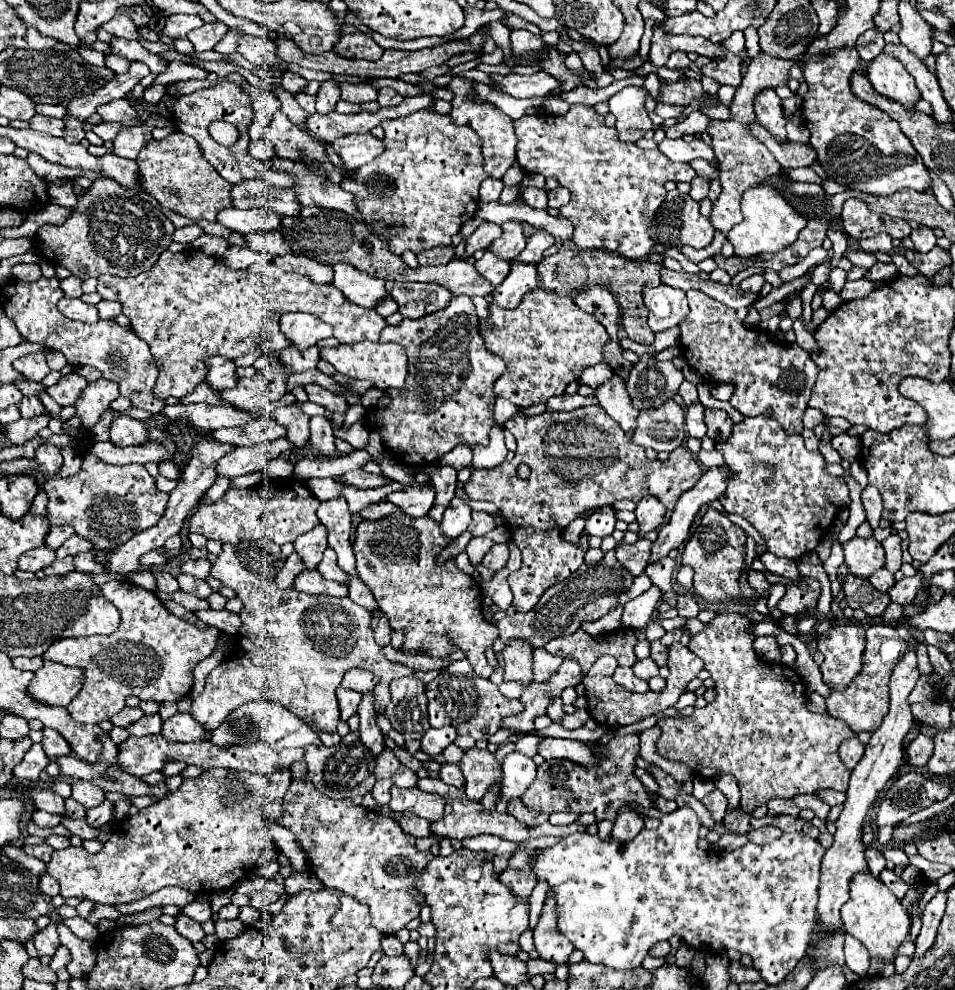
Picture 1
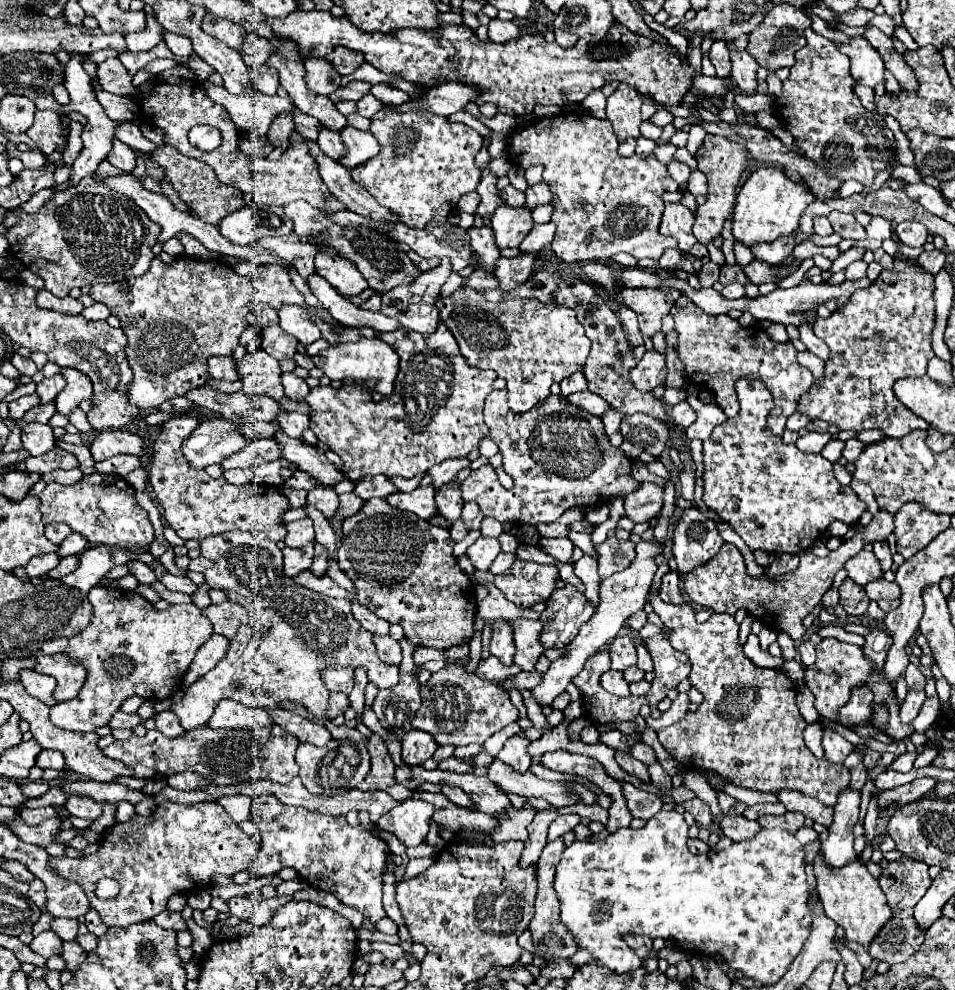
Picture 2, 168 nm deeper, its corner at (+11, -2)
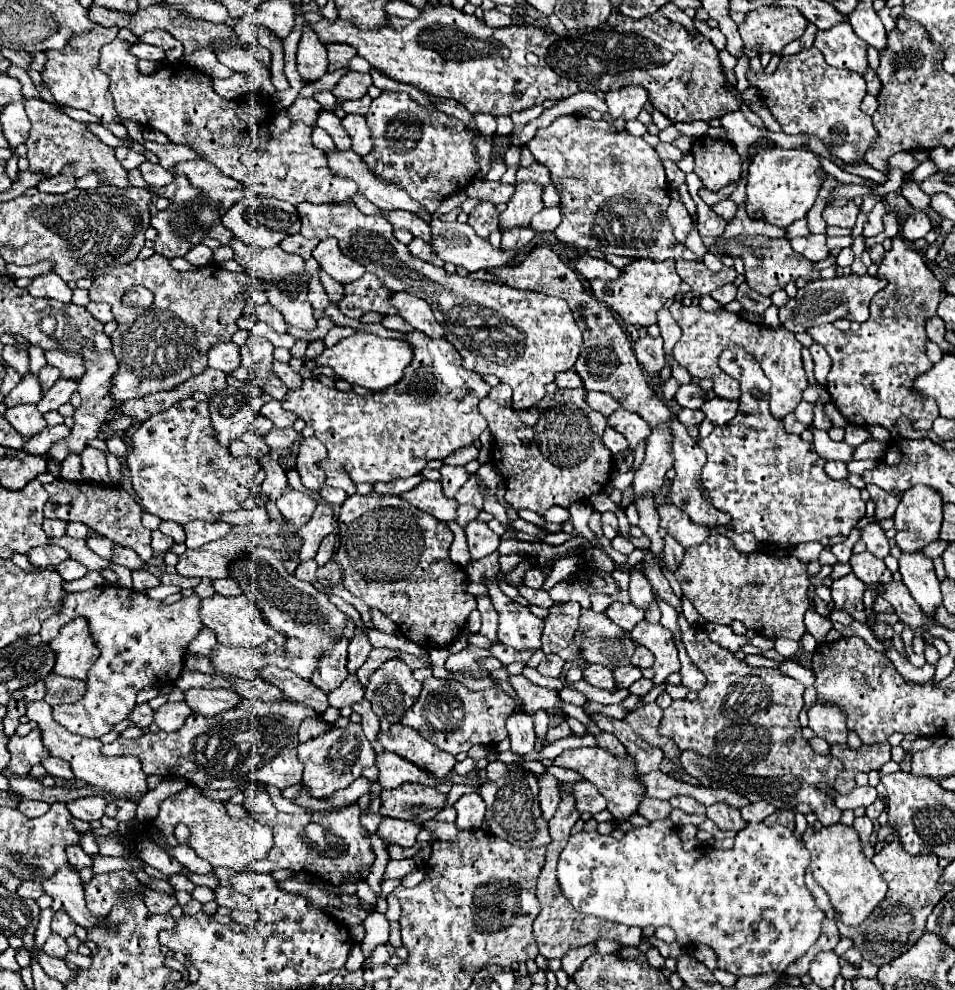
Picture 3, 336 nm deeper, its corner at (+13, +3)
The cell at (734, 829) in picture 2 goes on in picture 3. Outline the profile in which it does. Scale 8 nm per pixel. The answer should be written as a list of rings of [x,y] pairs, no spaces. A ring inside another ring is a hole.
[[[716,803],[708,807],[708,819],[712,819],[720,829],[724,831],[740,831],[746,827],[746,821],[742,819],[740,811],[734,807],[728,807],[724,803]]]

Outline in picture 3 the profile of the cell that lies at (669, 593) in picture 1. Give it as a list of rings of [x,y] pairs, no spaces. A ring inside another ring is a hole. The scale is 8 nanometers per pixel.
[[[678,615],[678,629],[688,657],[706,675],[706,685],[694,701],[688,701],[688,699],[672,701],[672,705],[664,709],[664,717],[660,721],[658,733],[664,737],[670,737],[680,747],[680,751],[692,749],[704,757],[714,759],[716,763],[722,763],[732,773],[754,775],[754,777],[780,777],[784,773],[792,773],[814,787],[818,787],[820,783],[828,785],[830,787],[828,797],[834,799],[834,795],[838,795],[834,789],[834,783],[838,775],[844,771],[844,765],[832,755],[822,757],[814,753],[808,741],[802,737],[798,713],[804,705],[802,701],[804,685],[776,669],[756,669],[756,667],[750,667],[746,661],[736,659],[732,651],[712,643],[704,627],[692,627],[684,615]]]

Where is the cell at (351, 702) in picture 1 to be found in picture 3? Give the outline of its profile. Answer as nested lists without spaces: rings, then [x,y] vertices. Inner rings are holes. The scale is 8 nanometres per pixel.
[[[264,667],[264,675],[262,675],[268,683],[280,687],[290,699],[304,703],[308,707],[312,707],[318,713],[324,713],[328,709],[328,695],[316,687],[310,681],[300,679],[298,675],[294,675],[288,669],[280,669],[280,667]]]

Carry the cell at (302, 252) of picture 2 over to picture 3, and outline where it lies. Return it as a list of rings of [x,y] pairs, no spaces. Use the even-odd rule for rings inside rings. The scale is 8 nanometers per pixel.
[[[300,233],[290,235],[290,237],[286,237],[286,239],[280,243],[280,247],[282,247],[284,251],[298,253],[302,259],[310,259],[310,257],[312,257],[312,249],[314,249],[316,245],[318,245],[316,239],[306,239],[306,237],[302,237]]]

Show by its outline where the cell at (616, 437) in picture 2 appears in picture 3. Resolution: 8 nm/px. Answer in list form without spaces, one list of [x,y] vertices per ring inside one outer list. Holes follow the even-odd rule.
[[[608,425],[608,427],[606,427],[606,431],[604,431],[604,445],[612,451],[612,455],[614,455],[614,457],[616,457],[618,453],[622,453],[622,451],[630,449],[630,447],[628,447],[626,437],[624,437],[622,433],[614,431],[610,425]]]

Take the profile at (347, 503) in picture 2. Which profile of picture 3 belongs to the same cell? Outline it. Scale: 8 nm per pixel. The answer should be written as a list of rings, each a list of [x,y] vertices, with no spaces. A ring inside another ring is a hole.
[[[328,485],[322,487],[322,493],[320,493],[320,495],[322,495],[322,499],[324,499],[326,503],[330,503],[334,509],[338,509],[338,507],[346,501],[346,497],[348,497],[344,491],[332,489],[332,487],[328,487]]]

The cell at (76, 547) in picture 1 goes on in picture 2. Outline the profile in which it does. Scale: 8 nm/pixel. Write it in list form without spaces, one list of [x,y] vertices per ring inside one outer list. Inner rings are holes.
[[[72,532],[62,544],[60,544],[60,550],[56,552],[60,558],[64,556],[70,556],[70,554],[82,554],[84,548],[88,546],[88,540],[82,536],[82,534],[76,534]]]

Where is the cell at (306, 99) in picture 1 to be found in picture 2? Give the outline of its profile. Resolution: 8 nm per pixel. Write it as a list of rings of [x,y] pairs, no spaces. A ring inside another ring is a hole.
[[[294,108],[294,120],[296,120],[298,134],[310,138],[310,142],[316,142],[318,140],[318,128],[320,128],[320,122],[318,120],[314,120],[308,114],[302,114],[298,108]]]

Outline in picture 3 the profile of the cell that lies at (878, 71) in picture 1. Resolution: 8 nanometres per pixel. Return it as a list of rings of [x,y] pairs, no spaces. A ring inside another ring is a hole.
[[[840,23],[828,31],[818,31],[814,47],[824,53],[824,59],[832,67],[848,67],[864,75],[868,65],[868,45],[852,31],[848,23]]]

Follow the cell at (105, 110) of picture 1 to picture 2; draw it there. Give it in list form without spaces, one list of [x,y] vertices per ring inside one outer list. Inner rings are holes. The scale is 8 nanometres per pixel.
[[[120,122],[118,128],[116,128],[116,138],[122,140],[124,144],[128,144],[130,148],[134,150],[140,150],[144,154],[152,154],[158,146],[150,140],[146,140],[140,132],[140,128],[136,124],[130,124],[130,122]]]

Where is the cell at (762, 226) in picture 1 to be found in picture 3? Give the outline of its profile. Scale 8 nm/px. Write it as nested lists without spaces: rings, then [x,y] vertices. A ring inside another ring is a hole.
[[[770,147],[758,151],[748,167],[746,201],[744,201],[746,213],[750,217],[762,213],[762,221],[778,227],[788,227],[792,221],[804,219],[820,191],[820,179],[816,175],[818,167],[820,163],[816,155],[804,147],[790,151],[780,147]]]

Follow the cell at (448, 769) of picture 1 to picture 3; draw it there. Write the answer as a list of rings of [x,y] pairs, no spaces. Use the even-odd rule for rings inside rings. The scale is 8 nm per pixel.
[[[466,793],[456,803],[454,809],[458,813],[456,825],[458,829],[478,829],[482,825],[486,805],[478,793]]]

